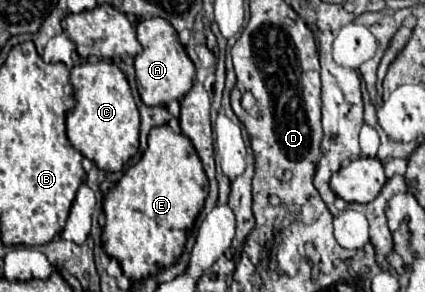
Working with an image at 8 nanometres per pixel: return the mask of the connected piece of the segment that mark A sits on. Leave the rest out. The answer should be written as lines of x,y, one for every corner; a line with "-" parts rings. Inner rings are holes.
155,17
149,21
137,23
137,41
141,43
143,51
135,57
135,71
137,71
137,91
141,101
147,107
155,105
169,105
171,101
179,101
189,89
193,87
195,67
189,59
185,47
179,43
175,29
169,21

